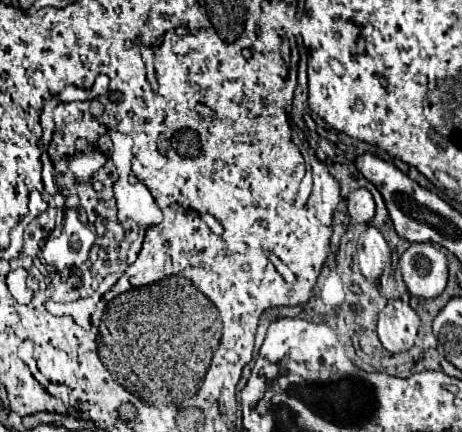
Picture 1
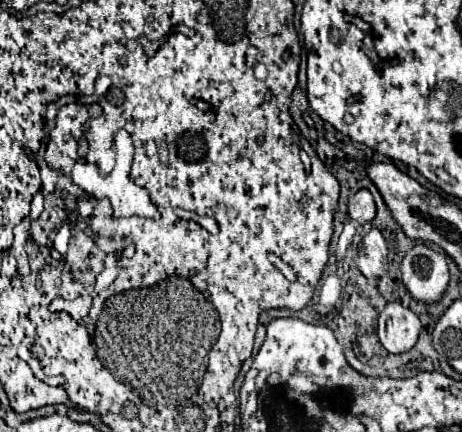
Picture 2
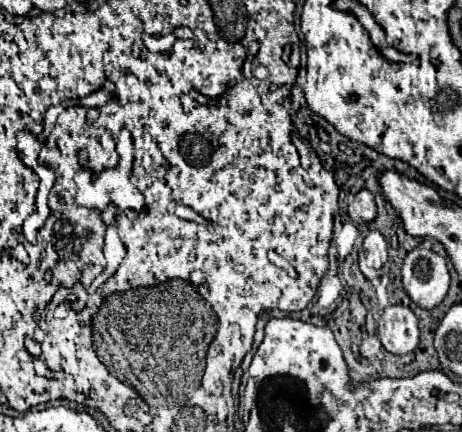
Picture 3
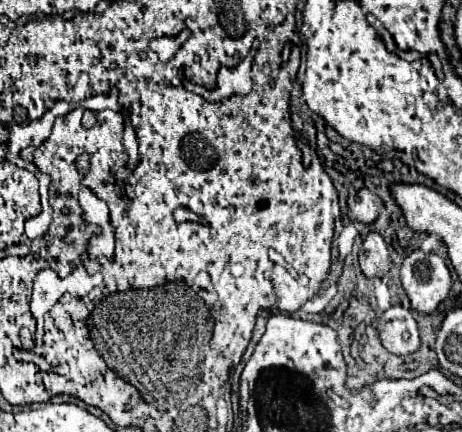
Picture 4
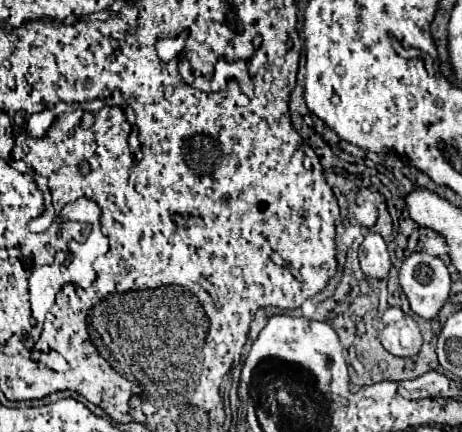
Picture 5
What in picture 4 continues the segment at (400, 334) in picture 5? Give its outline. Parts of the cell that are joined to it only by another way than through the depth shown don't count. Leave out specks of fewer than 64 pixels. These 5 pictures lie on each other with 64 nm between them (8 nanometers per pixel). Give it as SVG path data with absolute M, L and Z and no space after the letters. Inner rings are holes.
M390 306L382 314L378 332L380 332L382 346L396 356L406 356L420 348L418 324L412 312L404 306Z

